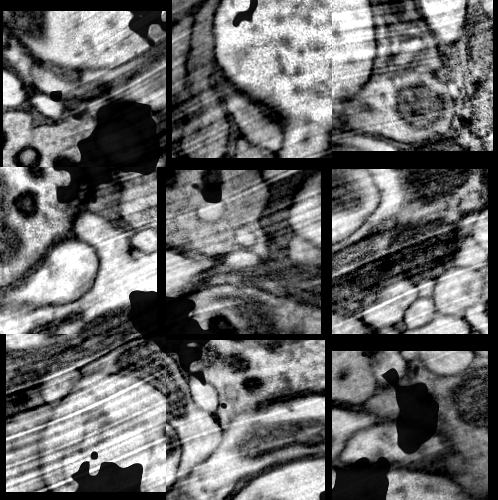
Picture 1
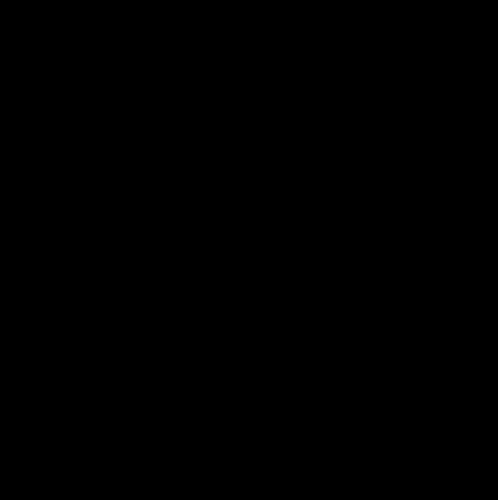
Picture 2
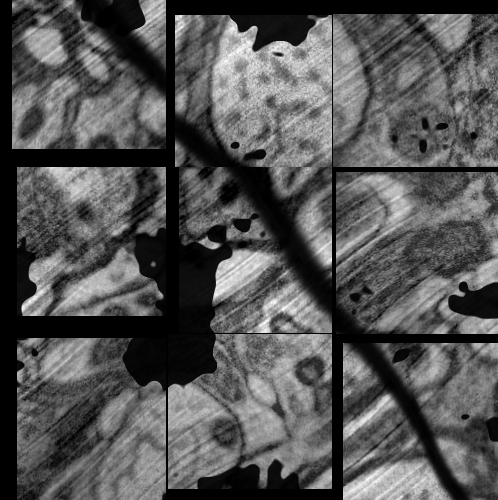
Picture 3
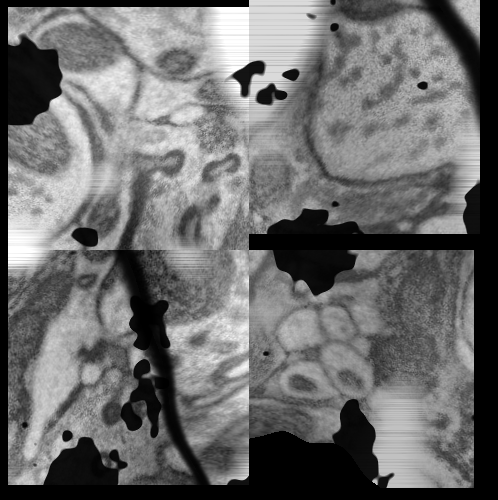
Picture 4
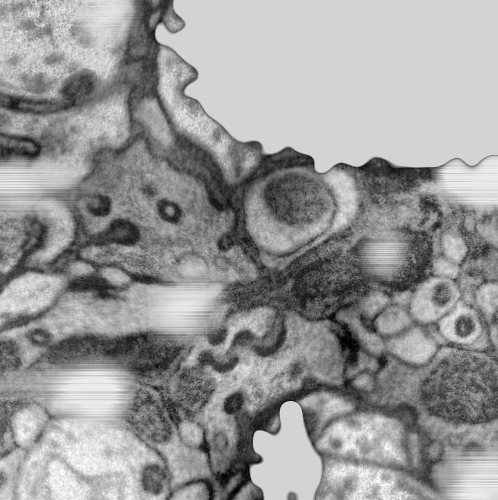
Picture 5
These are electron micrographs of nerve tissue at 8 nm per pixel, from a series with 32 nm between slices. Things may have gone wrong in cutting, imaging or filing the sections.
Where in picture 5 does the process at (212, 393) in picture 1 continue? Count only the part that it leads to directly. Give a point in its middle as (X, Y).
(191, 435)

